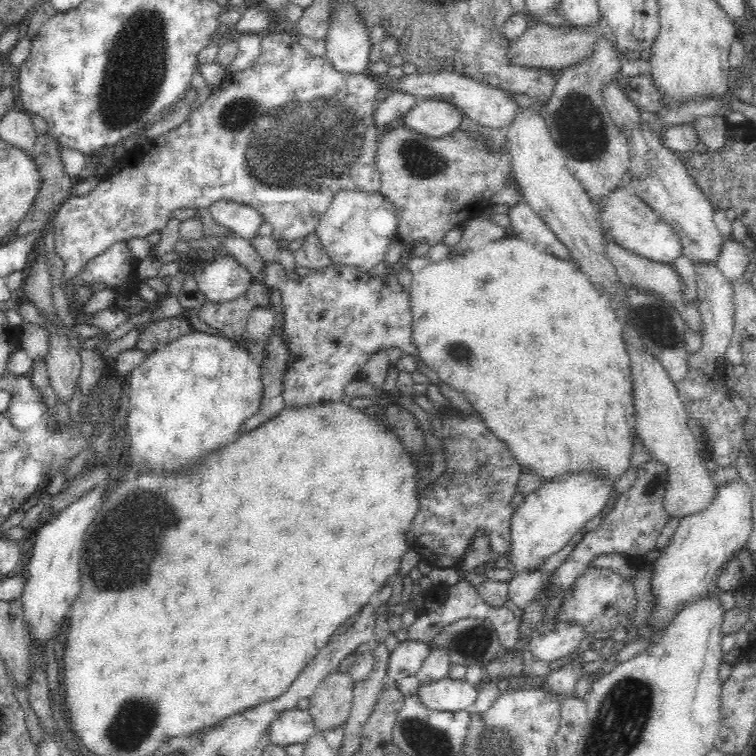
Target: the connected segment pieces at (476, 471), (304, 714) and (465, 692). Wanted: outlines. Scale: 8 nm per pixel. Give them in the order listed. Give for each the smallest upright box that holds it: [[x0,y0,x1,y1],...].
[[411,406,522,569],[269,707,315,747],[416,678,476,712]]

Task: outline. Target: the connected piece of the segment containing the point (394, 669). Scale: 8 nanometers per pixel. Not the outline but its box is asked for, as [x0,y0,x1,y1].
[387,637,430,681]

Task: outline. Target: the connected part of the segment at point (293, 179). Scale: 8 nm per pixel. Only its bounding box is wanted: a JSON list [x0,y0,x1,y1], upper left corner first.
[52,29,381,300]

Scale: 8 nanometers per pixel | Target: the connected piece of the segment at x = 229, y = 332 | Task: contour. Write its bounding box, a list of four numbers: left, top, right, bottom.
[197,281,270,366]

